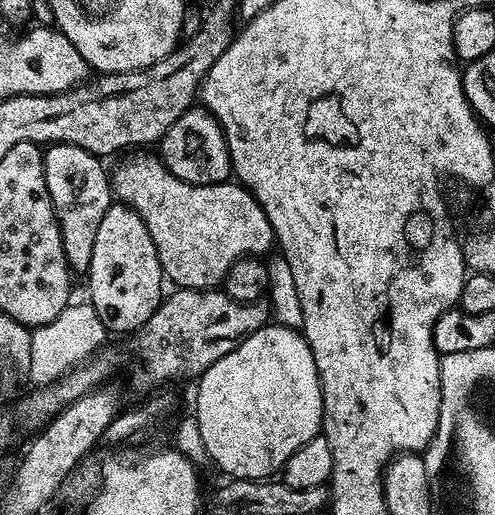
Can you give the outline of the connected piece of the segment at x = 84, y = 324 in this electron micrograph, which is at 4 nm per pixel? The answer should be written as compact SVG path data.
M88 302L69 304L50 323L31 331L30 364L26 371L35 387L46 387L97 355L108 337L108 329L100 321L94 306Z

